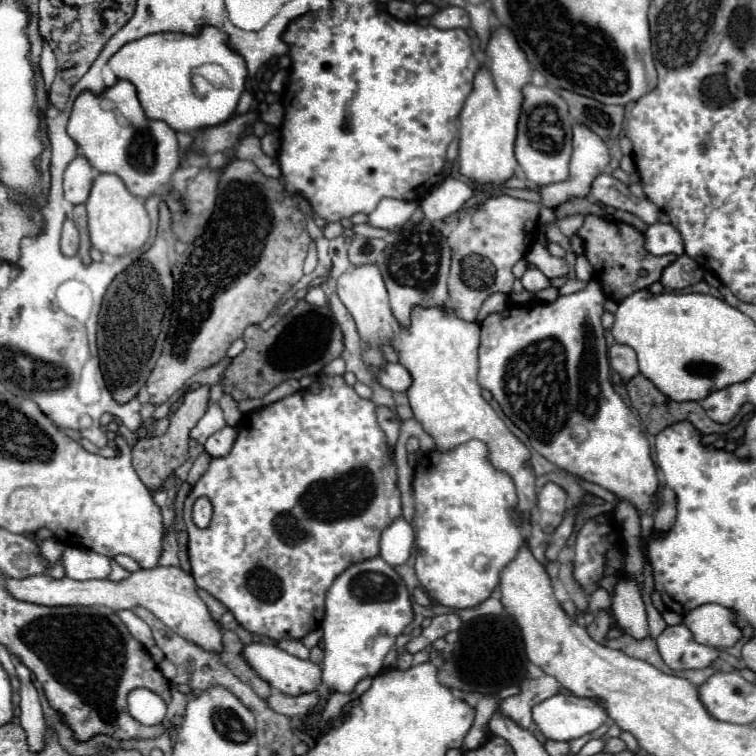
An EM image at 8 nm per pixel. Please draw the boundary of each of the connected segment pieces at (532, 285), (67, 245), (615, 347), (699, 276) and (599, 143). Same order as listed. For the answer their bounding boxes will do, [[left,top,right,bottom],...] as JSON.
[[521,267,551,293],[61,219,79,255],[609,343,639,383],[661,253,703,289],[541,123,611,209]]

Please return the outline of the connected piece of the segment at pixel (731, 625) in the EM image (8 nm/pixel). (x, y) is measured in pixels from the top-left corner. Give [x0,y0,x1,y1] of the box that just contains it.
[683,605,741,649]

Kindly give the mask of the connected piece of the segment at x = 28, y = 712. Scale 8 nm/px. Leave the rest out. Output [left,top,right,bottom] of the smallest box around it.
[13,657,47,753]

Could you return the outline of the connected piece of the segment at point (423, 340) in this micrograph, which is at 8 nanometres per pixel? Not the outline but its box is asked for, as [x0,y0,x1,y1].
[391,307,537,523]

